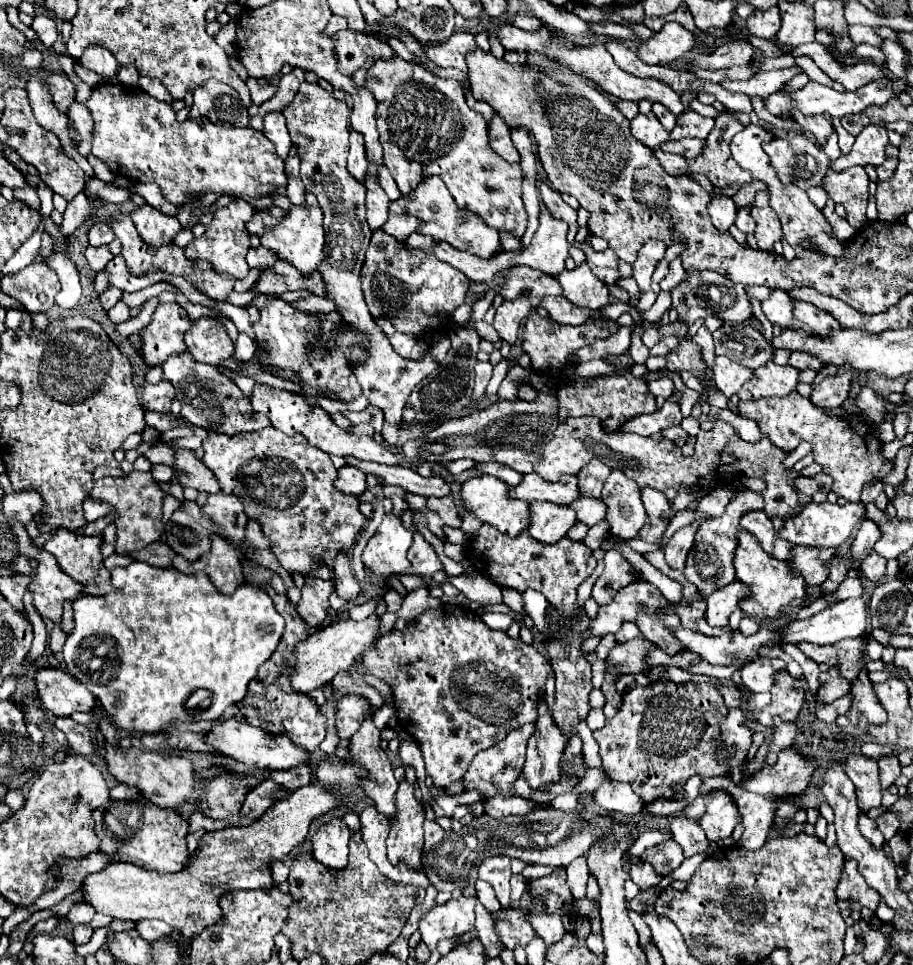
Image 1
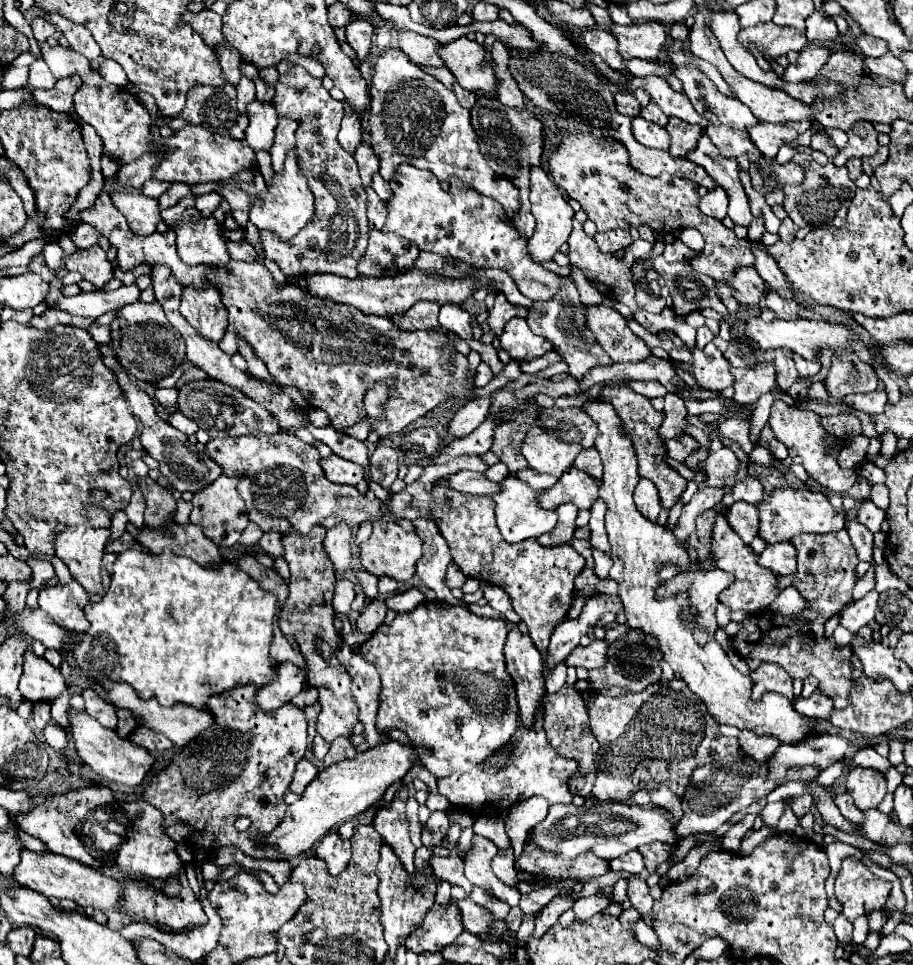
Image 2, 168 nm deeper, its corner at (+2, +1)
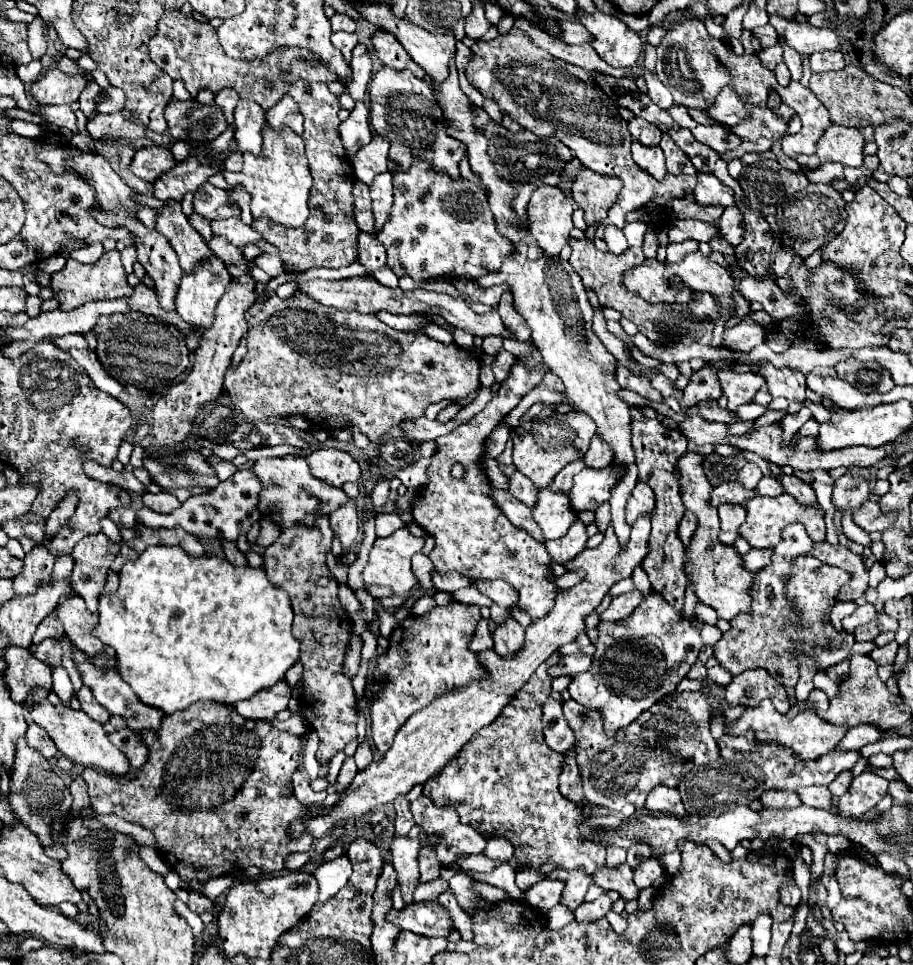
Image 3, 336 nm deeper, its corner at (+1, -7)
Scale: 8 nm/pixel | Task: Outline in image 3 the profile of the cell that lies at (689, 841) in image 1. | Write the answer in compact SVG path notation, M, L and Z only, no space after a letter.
M655 786L647 796L645 808L649 812L661 812L661 814L675 814L675 816L687 814L683 802L679 800L679 790L669 786Z

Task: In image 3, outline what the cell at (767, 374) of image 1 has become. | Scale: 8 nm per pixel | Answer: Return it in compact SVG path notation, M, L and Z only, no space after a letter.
M731 368L719 370L719 382L723 388L723 394L727 396L727 408L735 410L741 404L749 404L751 398L757 394L761 386L765 386L763 376L753 372L733 372Z

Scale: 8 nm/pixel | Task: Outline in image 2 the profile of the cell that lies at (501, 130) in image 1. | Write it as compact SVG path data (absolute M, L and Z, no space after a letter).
M534 166L530 168L530 178L532 178L532 186L530 186L530 202L532 202L532 214L536 218L536 228L532 238L528 240L528 256L534 262L550 262L554 258L554 254L560 250L560 246L568 240L570 230L572 230L572 216L574 210L568 206L566 198L560 194L560 190L550 182L548 174Z

